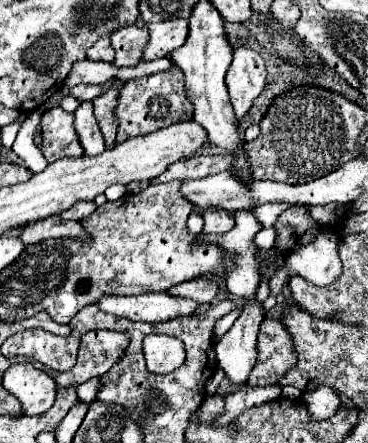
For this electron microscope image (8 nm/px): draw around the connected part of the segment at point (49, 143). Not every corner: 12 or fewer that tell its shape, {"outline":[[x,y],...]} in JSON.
{"outline":[[62,108],[42,114],[36,146],[48,164],[84,156],[72,122]]}

